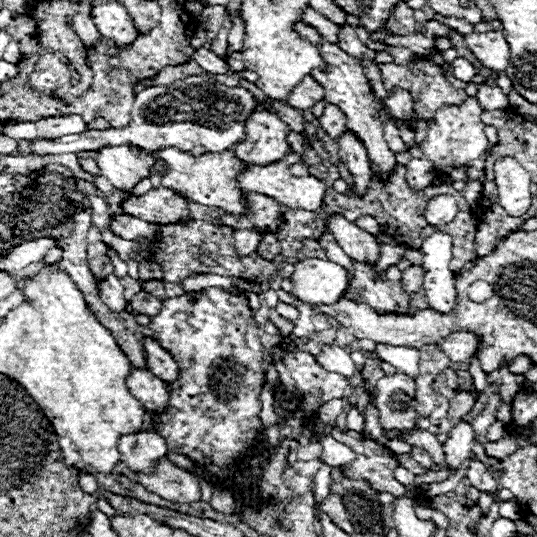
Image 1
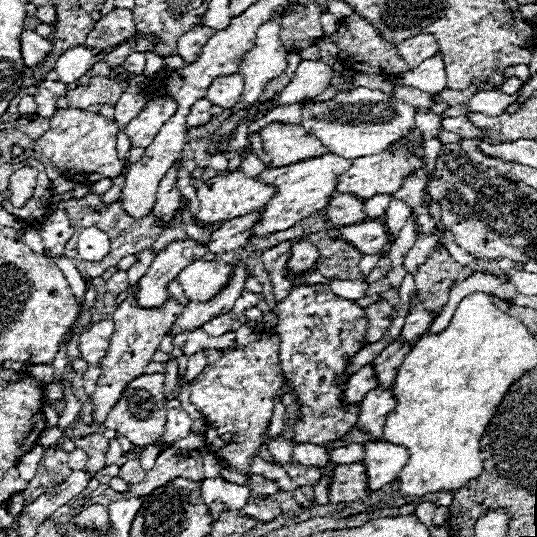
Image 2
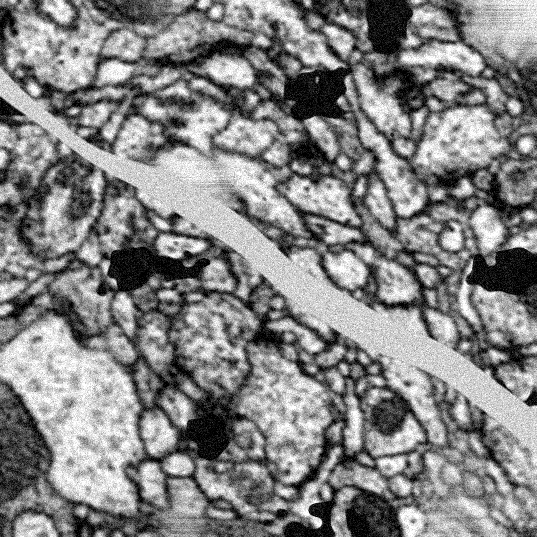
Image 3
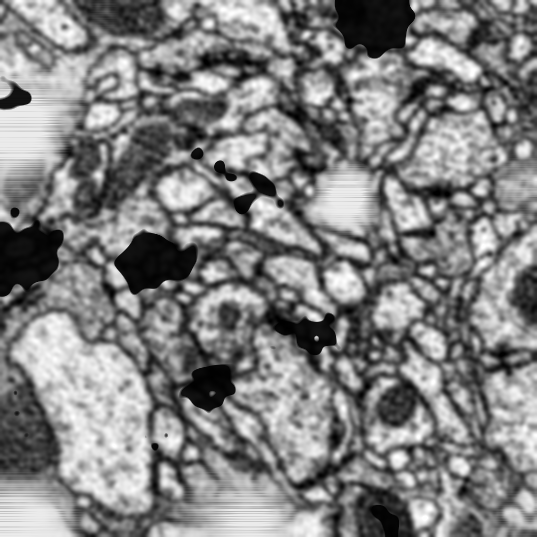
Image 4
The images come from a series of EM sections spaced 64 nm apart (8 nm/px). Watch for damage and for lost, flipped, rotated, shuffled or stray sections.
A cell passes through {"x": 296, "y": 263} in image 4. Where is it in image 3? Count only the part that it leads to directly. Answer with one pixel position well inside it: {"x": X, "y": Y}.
{"x": 306, "y": 262}

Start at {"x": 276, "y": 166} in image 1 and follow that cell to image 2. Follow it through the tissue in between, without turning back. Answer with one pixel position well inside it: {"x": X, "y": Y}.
{"x": 224, "y": 197}

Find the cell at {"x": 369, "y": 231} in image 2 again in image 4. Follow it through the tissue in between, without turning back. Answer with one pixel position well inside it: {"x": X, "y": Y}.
{"x": 188, "y": 238}

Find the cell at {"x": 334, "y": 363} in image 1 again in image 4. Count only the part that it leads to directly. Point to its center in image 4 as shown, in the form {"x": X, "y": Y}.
{"x": 346, "y": 371}

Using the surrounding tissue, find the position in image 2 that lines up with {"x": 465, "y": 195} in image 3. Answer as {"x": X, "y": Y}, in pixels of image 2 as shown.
{"x": 76, "y": 202}

